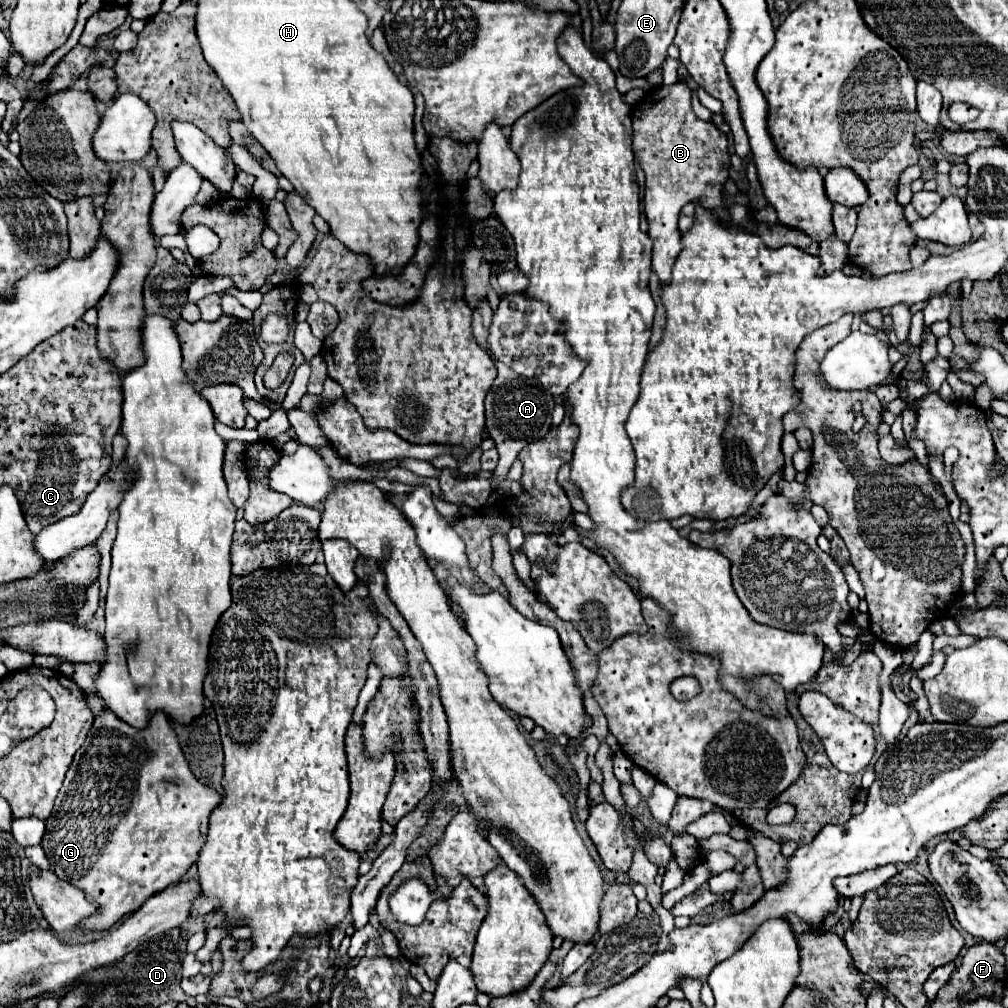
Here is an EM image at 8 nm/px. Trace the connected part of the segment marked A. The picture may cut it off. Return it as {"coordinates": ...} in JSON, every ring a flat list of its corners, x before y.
{"coordinates":[[496,362,496,368,498,368,498,376,486,396,486,430,500,454,500,462,494,470,494,476,500,480,506,480,506,474,514,464,518,452,526,444,530,444,534,438,546,436,546,432,550,430,552,410,556,400,554,396,550,396,550,392,546,392,546,388,542,388,538,380,520,376,502,362]]}

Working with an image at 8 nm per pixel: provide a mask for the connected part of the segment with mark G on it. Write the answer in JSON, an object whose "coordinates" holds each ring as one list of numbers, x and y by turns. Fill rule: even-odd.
{"coordinates":[[104,710,94,720,94,728,90,728,66,772,64,786,56,796,42,838,50,868,62,880,80,888,90,902,94,900,98,904,96,912,82,920,80,930,84,934,110,930,120,918,136,912,150,896,162,892,172,882,180,882,188,868,198,860,198,852,204,844,200,832,202,820,220,804,220,798,222,796,214,788,204,786,190,772,176,734,164,714,158,712,148,728,136,730]]}

